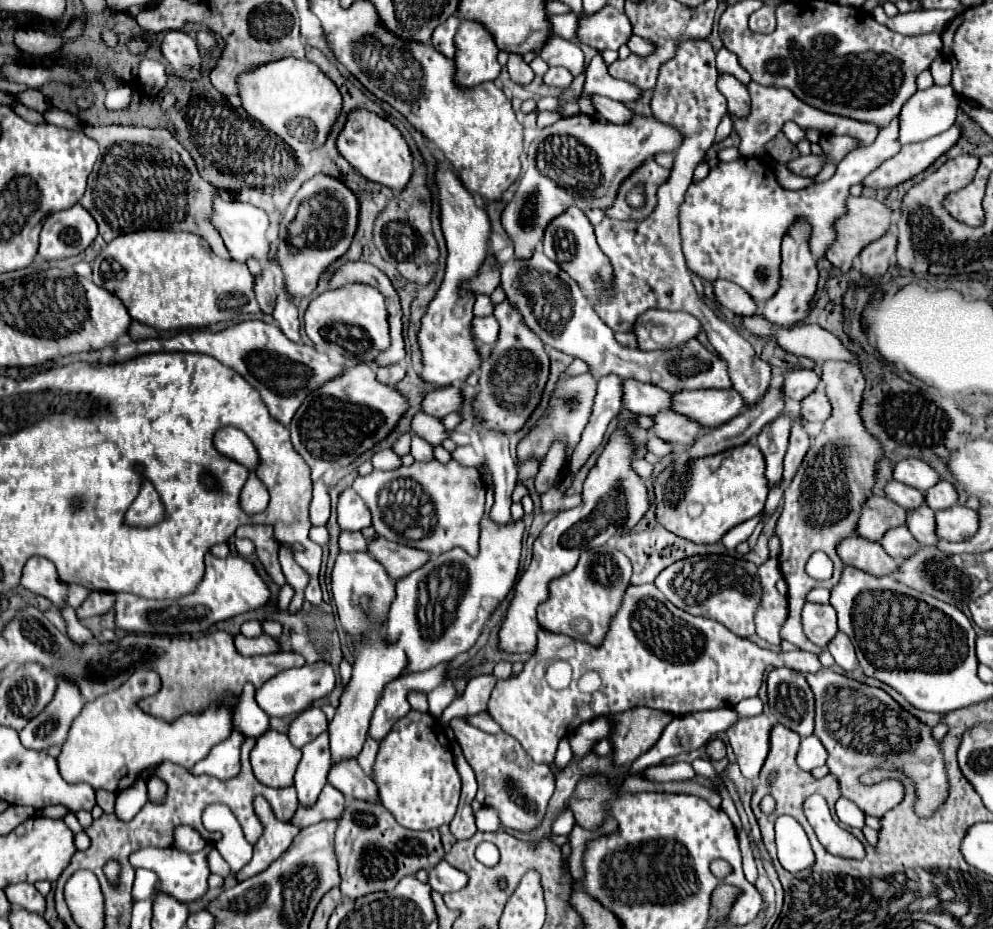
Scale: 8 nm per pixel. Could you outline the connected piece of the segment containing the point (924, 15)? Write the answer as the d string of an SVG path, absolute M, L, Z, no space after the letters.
M877 7L873 11L873 17L877 17L879 23L887 25L891 31L899 31L899 33L911 35L911 37L945 31L955 15L957 13L953 9L947 9L947 11L919 9L919 11L911 11L911 13L899 13L897 17L887 17L881 11L881 7Z

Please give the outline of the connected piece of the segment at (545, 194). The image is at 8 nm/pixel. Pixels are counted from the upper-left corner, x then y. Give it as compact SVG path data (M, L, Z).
M579 113L541 129L527 149L527 171L519 181L513 199L501 213L501 223L511 237L515 259L529 259L535 253L543 241L547 223L551 223L555 215L571 205L583 211L607 207L615 201L621 183L641 167L641 163L657 153L675 151L679 143L681 133L675 127L667 127L661 121L643 115L635 115L627 125L615 125Z

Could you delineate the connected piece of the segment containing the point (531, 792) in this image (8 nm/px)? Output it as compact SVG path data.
M463 717L451 719L451 729L455 733L457 743L463 749L463 755L471 769L477 775L479 791L477 801L485 807L495 807L499 811L501 823L513 831L533 831L541 825L547 803L555 789L553 773L547 765L537 765L521 747L515 737L507 733L489 735L485 731L479 731L477 727L471 727Z

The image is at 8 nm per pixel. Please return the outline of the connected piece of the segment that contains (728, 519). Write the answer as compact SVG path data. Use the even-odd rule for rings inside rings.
M745 443L713 457L695 459L679 469L665 469L655 479L657 521L675 535L693 543L717 543L731 527L759 515L767 501L765 459L757 445ZM709 489L709 491L705 491Z

